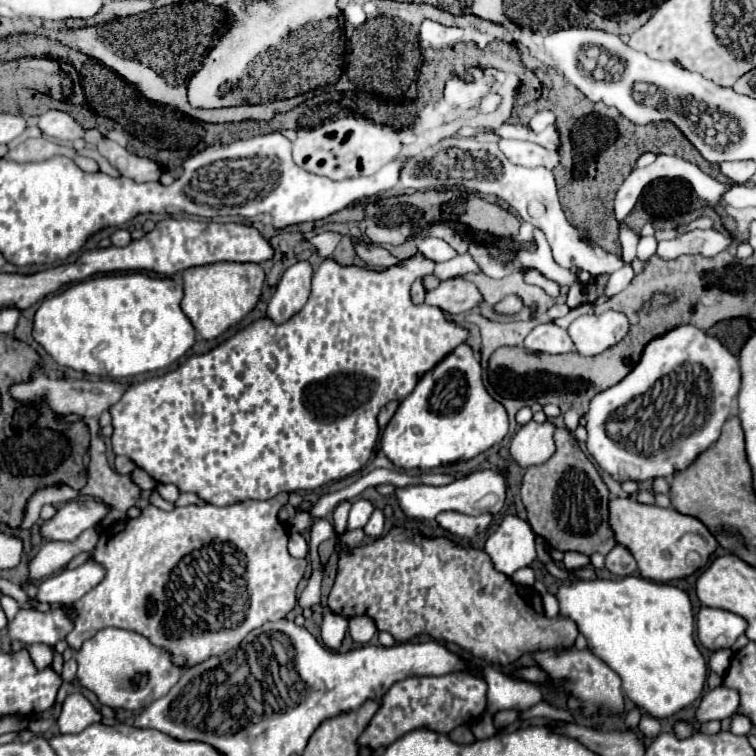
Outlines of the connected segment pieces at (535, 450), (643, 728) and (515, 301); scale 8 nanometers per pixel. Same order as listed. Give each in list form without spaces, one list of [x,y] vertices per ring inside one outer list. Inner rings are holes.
[[[530,421],[512,437],[510,443],[510,455],[520,467],[532,467],[542,465],[554,455],[554,425],[550,421],[536,423]]]
[[[643,714],[638,724],[638,730],[645,737],[654,738],[659,735],[661,726],[656,718],[648,714]]]
[[[508,295],[500,303],[494,305],[494,311],[498,315],[506,315],[508,317],[508,315],[516,315],[522,307],[524,307],[524,303],[522,303],[522,299],[518,295]]]

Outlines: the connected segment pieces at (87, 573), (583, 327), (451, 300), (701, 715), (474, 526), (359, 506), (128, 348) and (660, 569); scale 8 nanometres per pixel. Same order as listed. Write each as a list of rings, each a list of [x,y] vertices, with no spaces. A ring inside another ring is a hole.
[[[88,561],[78,569],[62,571],[44,579],[38,585],[38,593],[34,599],[38,603],[48,603],[48,605],[74,603],[82,595],[86,595],[92,587],[96,587],[102,579],[104,579],[104,569],[98,563]]]
[[[604,311],[600,315],[582,315],[574,319],[568,333],[580,355],[598,355],[622,341],[628,333],[628,317],[620,311]]]
[[[424,277],[424,287],[426,287],[424,301],[434,307],[440,307],[450,315],[458,315],[482,305],[482,295],[476,289],[476,285],[464,279],[448,279],[432,289]]]
[[[716,687],[716,689],[710,689],[702,697],[702,701],[696,709],[694,721],[698,721],[698,723],[706,723],[712,719],[720,721],[720,719],[734,715],[736,711],[738,711],[738,693],[728,687]]]
[[[446,511],[446,513],[440,513],[436,517],[436,521],[448,533],[458,535],[462,539],[470,539],[476,533],[482,533],[482,531],[486,531],[490,527],[492,515],[482,513],[482,515],[472,517],[472,515],[464,515],[464,513],[458,513],[458,511]]]
[[[364,499],[356,501],[356,503],[352,505],[352,509],[350,509],[348,523],[346,523],[346,531],[362,529],[362,527],[368,523],[368,519],[370,519],[372,511],[374,511],[374,507],[372,507],[372,503],[370,503],[370,501],[364,501]]]
[[[146,273],[96,275],[82,283],[74,283],[66,291],[42,301],[34,315],[34,339],[58,365],[90,375],[122,379],[158,371],[186,355],[196,339],[190,319],[180,309],[182,295],[182,283],[174,281],[172,277],[150,277]]]
[[[612,497],[610,527],[616,535],[616,541],[630,549],[638,561],[642,577],[656,583],[668,583],[694,575],[698,569],[706,567],[718,547],[712,533],[698,519],[682,515],[672,507],[662,509],[658,505],[642,505],[636,499]]]

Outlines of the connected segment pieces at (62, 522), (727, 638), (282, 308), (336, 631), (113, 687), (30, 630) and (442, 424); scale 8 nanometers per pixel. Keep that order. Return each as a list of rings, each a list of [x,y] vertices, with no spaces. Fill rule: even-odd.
[[[98,499],[70,501],[60,505],[52,519],[44,521],[40,535],[46,541],[74,541],[82,531],[98,525],[106,513],[108,507]]]
[[[702,607],[698,611],[698,641],[710,651],[732,647],[736,639],[746,631],[746,627],[746,619],[736,613],[712,607]]]
[[[298,261],[286,269],[274,297],[268,303],[268,317],[274,323],[286,323],[304,307],[310,295],[310,279],[312,267],[308,261]]]
[[[332,611],[324,613],[324,623],[322,623],[322,641],[328,649],[340,649],[344,635],[348,629],[348,619],[342,615],[336,615]]]
[[[106,627],[92,639],[84,641],[76,651],[76,663],[78,685],[92,691],[102,705],[126,711],[148,707],[152,701],[166,695],[184,671],[184,667],[172,661],[172,655],[166,649],[154,647],[144,635],[138,635],[136,631],[116,627]]]
[[[20,609],[12,621],[6,625],[10,639],[24,645],[46,643],[56,645],[58,639],[64,639],[72,629],[72,617],[64,609],[50,609],[48,613],[36,609]]]
[[[462,343],[428,371],[416,389],[400,403],[382,433],[380,447],[396,467],[428,471],[456,461],[468,461],[500,443],[506,433],[506,409],[486,393],[480,359]]]

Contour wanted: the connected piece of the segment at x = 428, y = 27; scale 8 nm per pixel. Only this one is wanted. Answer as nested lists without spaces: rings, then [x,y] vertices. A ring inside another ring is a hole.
[[[424,21],[420,27],[420,45],[422,47],[448,47],[462,41],[462,29],[446,27],[436,21]]]

